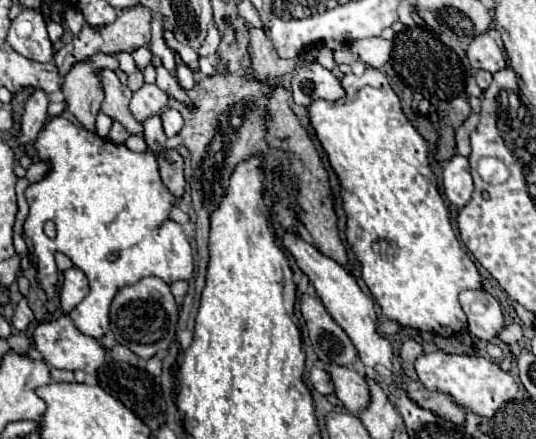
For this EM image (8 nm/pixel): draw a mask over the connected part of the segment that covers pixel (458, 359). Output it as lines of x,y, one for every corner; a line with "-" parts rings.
433,351
425,353
415,361
415,369
419,375
419,381
431,389
431,391
445,391
455,397
461,405
467,405
469,411
483,415
483,417
493,417
495,411
513,399
517,395
517,381
501,371
495,363
483,359
483,357
469,357
469,355
447,355
443,351

